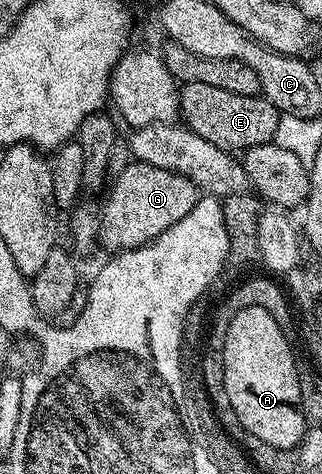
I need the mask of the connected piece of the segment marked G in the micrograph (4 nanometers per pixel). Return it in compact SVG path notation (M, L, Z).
M132 161L129 164L129 167L124 167L117 173L116 180L112 183L112 192L109 193L100 215L98 239L101 244L105 243L112 253L133 251L136 247L145 247L146 244L153 243L162 233L166 233L166 229L170 229L170 225L178 225L178 221L182 221L182 217L186 217L186 213L194 209L198 198L196 186L178 173L158 169L149 163Z

